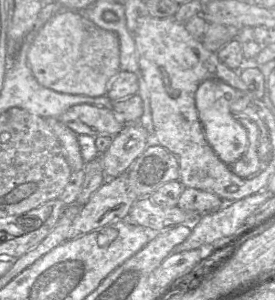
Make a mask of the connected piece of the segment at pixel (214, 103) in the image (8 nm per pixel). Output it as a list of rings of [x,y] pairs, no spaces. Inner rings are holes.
[[[207,79],[199,85],[195,94],[195,103],[206,140],[219,159],[241,178],[254,175],[259,169],[256,142],[252,139],[248,148],[247,130],[238,118],[238,114],[246,111],[247,107],[238,107],[235,89],[223,81]]]

